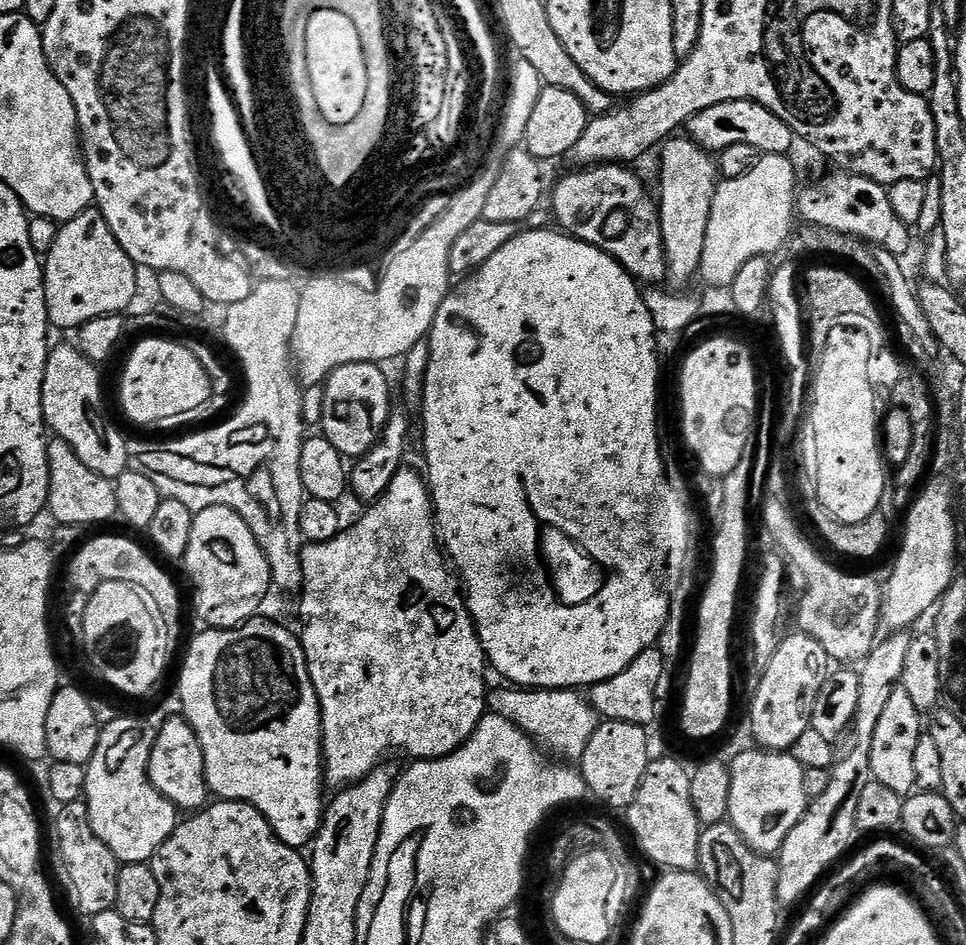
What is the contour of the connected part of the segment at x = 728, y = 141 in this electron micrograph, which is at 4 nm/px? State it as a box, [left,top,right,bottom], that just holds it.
[686,100,794,156]

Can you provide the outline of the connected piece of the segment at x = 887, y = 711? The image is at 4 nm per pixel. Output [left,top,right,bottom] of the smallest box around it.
[870,686,922,798]

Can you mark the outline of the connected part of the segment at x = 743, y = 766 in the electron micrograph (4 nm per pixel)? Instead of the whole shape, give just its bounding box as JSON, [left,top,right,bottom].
[728,752,808,857]

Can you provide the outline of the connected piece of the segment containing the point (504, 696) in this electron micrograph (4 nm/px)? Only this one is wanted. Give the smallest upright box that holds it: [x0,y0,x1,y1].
[487,686,600,762]

